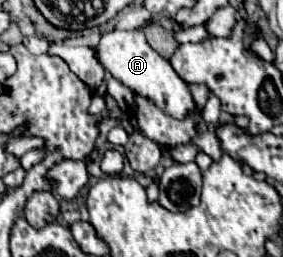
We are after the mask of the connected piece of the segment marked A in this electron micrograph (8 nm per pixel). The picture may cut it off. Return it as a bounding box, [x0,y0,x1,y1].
[93,30,199,118]

